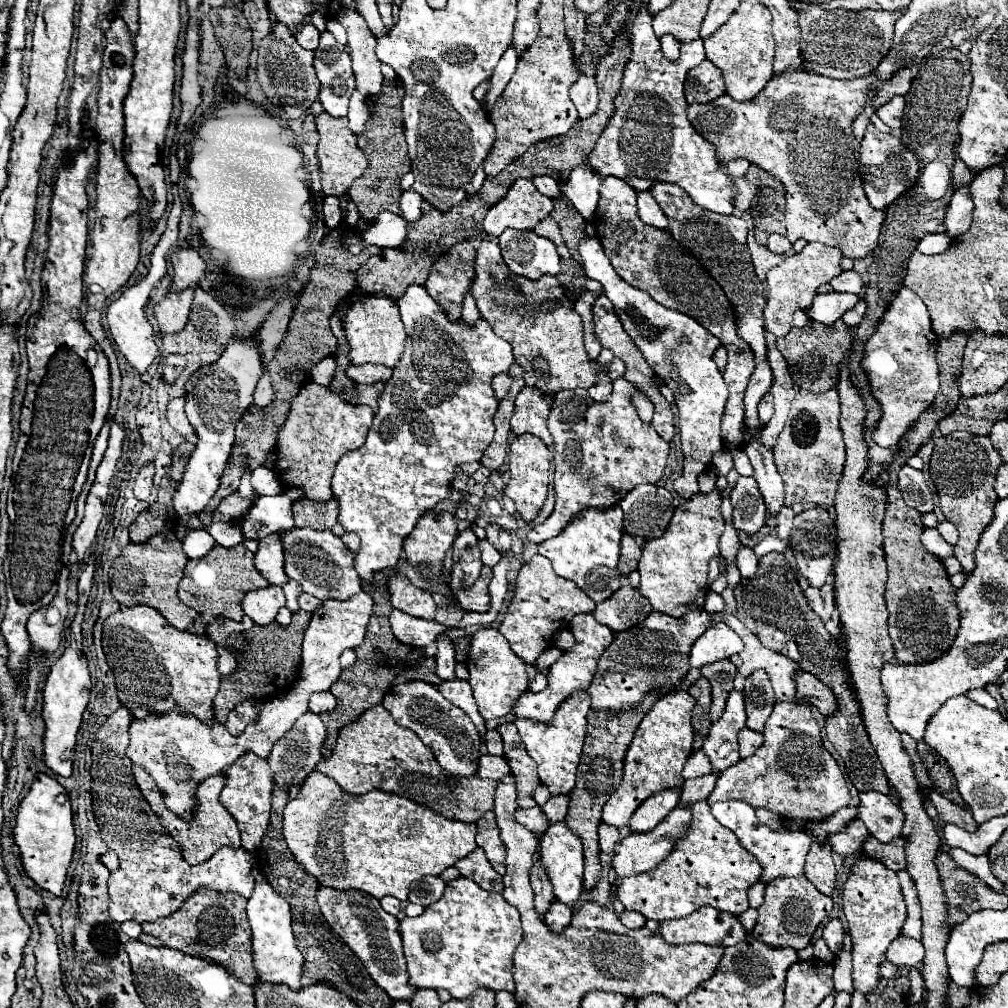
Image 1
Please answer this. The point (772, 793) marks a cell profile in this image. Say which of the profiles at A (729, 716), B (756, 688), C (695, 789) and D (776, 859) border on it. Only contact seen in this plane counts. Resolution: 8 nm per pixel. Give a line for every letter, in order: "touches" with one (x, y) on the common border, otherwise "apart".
A: touches (730, 766)
B: touches (769, 717)
C: touches (713, 789)
D: touches (736, 799)

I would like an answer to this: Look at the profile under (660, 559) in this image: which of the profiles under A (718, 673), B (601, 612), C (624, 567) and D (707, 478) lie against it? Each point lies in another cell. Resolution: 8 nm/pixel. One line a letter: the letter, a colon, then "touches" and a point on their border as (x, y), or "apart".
A: apart
B: touches (646, 598)
C: touches (640, 556)
D: touches (708, 492)

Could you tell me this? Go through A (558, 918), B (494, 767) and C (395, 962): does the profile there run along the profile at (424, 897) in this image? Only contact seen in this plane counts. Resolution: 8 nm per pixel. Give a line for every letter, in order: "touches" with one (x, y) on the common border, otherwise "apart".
A: apart
B: apart
C: apart

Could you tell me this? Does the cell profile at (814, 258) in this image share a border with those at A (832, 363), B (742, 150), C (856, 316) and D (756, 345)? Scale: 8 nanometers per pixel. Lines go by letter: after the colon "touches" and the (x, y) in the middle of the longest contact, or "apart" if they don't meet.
A: touches (786, 334)
B: touches (828, 245)
C: apart
D: touches (762, 315)

